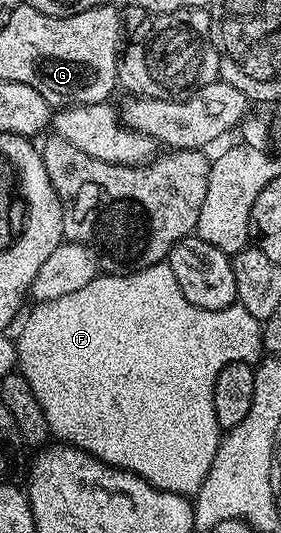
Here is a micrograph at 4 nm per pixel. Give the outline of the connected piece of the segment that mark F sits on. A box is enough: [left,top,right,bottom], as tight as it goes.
[16,261,263,497]

